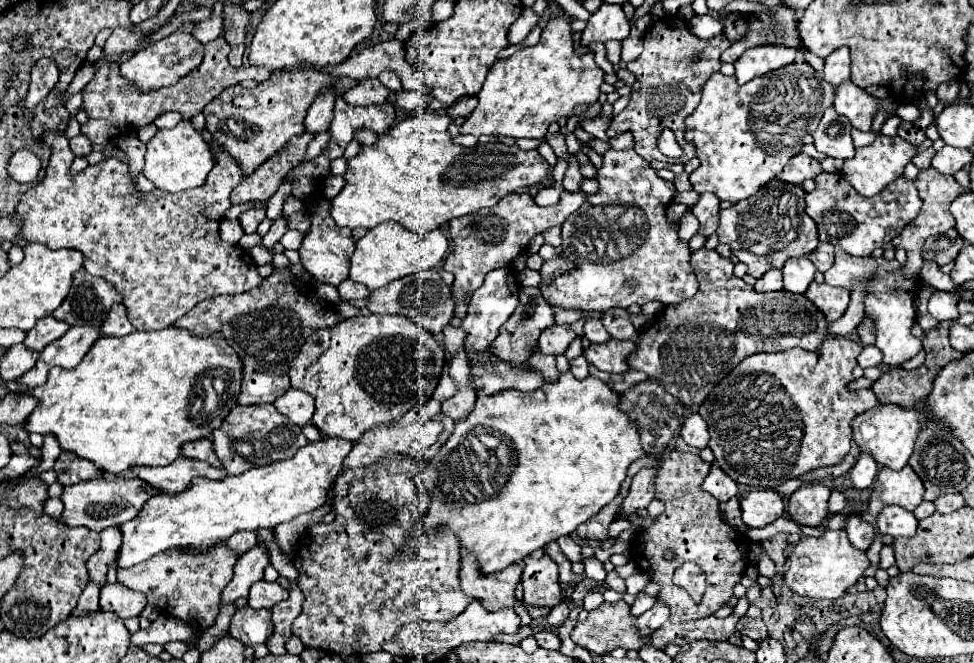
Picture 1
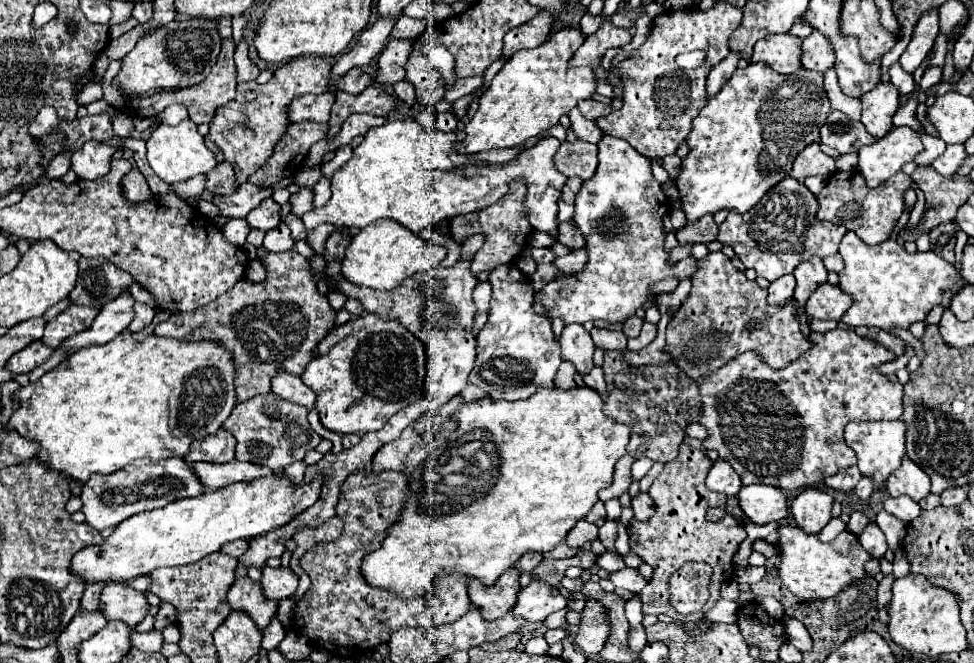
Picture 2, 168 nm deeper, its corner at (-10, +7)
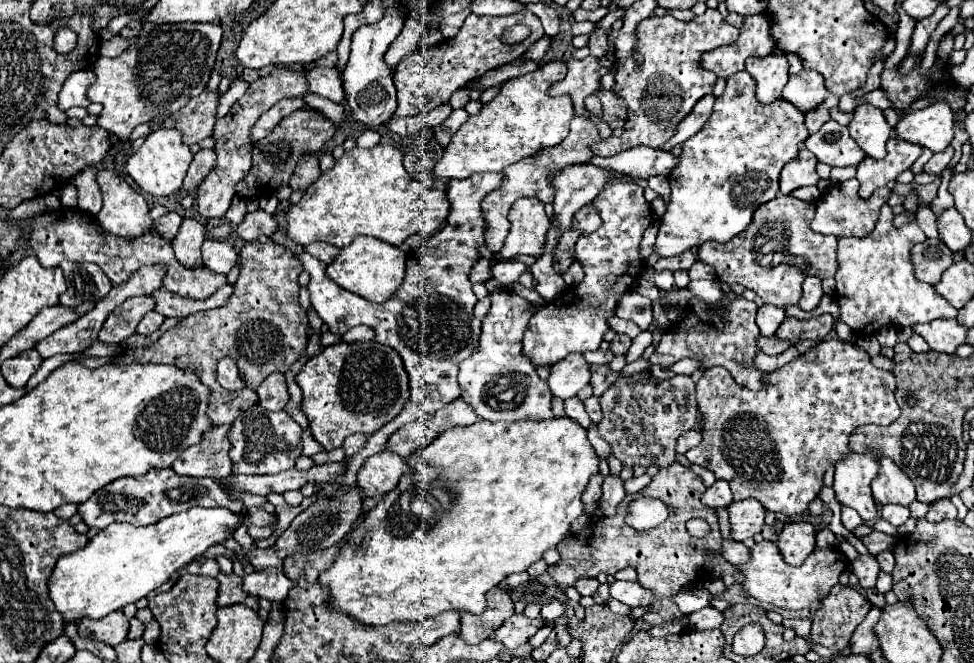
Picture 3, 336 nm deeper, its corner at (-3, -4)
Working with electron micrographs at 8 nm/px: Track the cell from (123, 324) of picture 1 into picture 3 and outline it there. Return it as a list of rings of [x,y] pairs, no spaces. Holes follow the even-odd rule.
[[[149,311],[141,321],[139,321],[139,325],[137,325],[137,333],[141,333],[141,335],[149,335],[149,333],[153,333],[161,323],[163,323],[163,315],[159,315],[159,313],[155,313],[155,311]]]

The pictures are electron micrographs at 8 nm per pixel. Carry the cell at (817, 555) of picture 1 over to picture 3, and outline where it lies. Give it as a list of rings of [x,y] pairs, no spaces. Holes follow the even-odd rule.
[[[759,541],[751,547],[751,561],[745,565],[737,565],[737,569],[745,575],[743,587],[749,595],[759,601],[771,603],[779,609],[801,611],[809,609],[813,603],[823,601],[833,585],[839,583],[841,573],[847,569],[849,561],[839,549],[815,549],[803,565],[789,565],[781,555],[779,547],[773,541]]]

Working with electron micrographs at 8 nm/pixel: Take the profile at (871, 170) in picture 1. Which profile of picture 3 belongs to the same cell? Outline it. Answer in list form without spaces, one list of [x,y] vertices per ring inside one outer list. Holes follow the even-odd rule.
[[[891,137],[891,139],[887,141],[887,157],[885,157],[885,159],[869,159],[869,157],[865,157],[865,159],[857,165],[857,175],[855,175],[855,177],[857,177],[857,181],[861,183],[861,187],[859,187],[859,197],[867,199],[867,197],[873,195],[875,189],[879,189],[879,187],[887,185],[889,181],[897,179],[897,175],[899,175],[901,171],[909,169],[909,167],[919,159],[919,155],[921,155],[921,147],[919,147],[919,145],[915,145],[915,143],[903,143],[903,139]]]

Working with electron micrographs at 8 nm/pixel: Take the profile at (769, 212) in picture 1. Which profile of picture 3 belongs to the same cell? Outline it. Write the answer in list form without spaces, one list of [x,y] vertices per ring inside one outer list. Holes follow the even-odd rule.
[[[777,195],[771,203],[763,203],[753,215],[747,231],[735,235],[731,243],[703,243],[697,255],[703,263],[715,267],[717,277],[727,285],[741,283],[753,289],[765,303],[787,307],[797,305],[805,277],[833,277],[837,271],[837,239],[811,231],[815,205],[795,199],[793,195]]]

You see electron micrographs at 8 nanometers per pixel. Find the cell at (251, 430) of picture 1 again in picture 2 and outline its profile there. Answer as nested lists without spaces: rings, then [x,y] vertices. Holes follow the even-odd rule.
[[[268,392],[264,398],[254,396],[242,404],[234,406],[234,412],[228,416],[224,428],[236,438],[236,458],[242,462],[262,464],[282,472],[294,460],[302,460],[308,450],[314,450],[320,444],[320,436],[310,428],[306,420],[308,410],[282,400]]]

